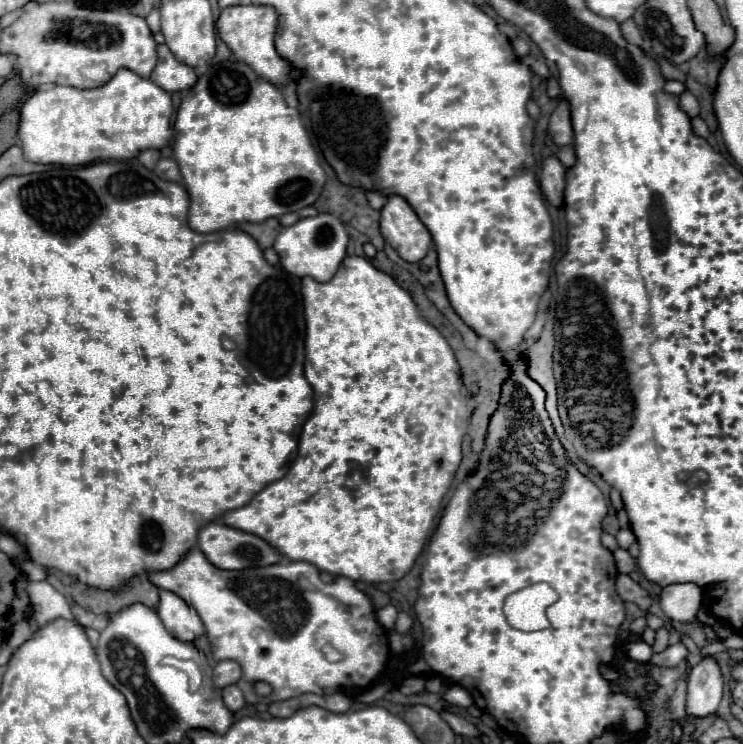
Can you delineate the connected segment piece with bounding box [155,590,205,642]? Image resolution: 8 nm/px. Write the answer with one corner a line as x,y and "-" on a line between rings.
159,590
159,606
155,610
159,612
165,628
183,642
193,642
195,638
205,634
203,622
199,620
195,608
185,604
185,600
175,592

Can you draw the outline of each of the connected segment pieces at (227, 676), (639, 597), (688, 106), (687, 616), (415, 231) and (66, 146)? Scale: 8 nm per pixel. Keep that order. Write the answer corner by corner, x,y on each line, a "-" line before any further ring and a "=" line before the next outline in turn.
235,660
217,662
217,666
213,668
213,682
219,688
235,684
239,678
241,678
241,668
239,668
239,664
=
627,574
617,576
617,592
623,602
635,602
641,608
649,608
649,594
=
683,92
683,94
679,96
679,106
681,106
681,110
687,112
691,118
699,114
699,102
697,102
697,98
695,98
691,92
=
671,584
661,592
661,610
671,622
695,622
699,608
701,588
697,584
=
389,196
389,202
380,211
379,227
383,238
403,260
419,262
425,258
431,246
431,234
405,198
=
129,68
119,72
103,86
91,90
79,90
71,86
49,86
33,90
19,108
19,130
17,138
23,148
23,156
37,164
63,164
83,166
93,160
127,160
147,148
165,148
173,138
171,96
147,78
137,76

